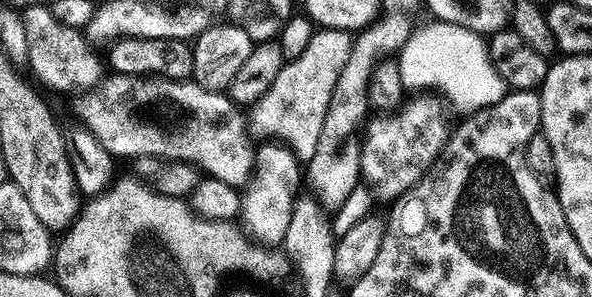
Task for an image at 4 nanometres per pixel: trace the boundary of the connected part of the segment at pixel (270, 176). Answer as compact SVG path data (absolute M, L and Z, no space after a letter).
M266 140L261 144L254 151L256 181L245 189L240 218L252 238L266 246L278 246L286 240L294 201L300 196L298 185L304 182L304 166L286 143Z

